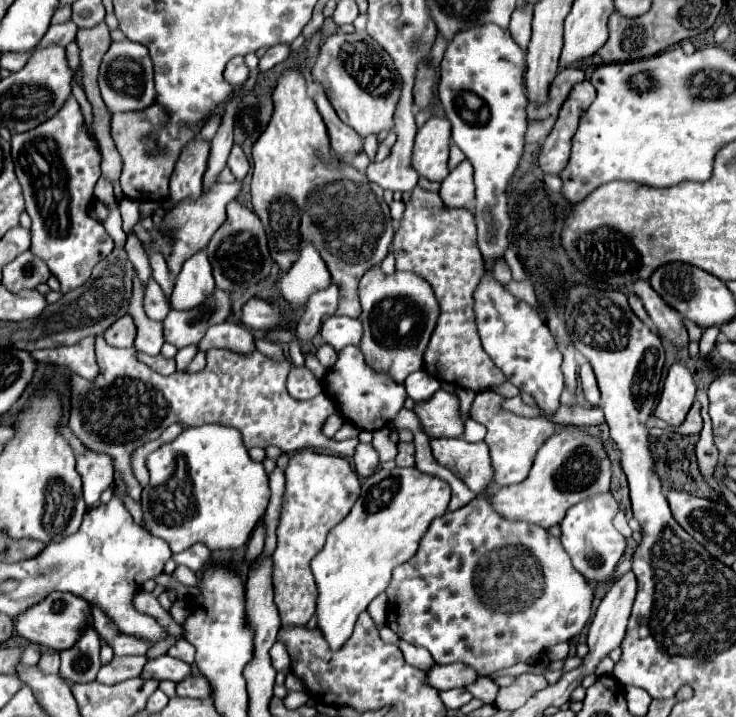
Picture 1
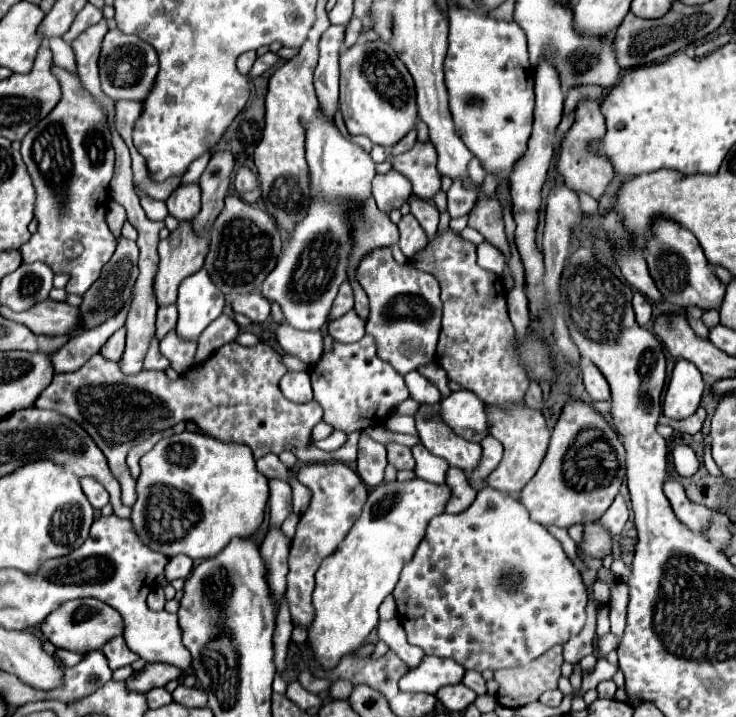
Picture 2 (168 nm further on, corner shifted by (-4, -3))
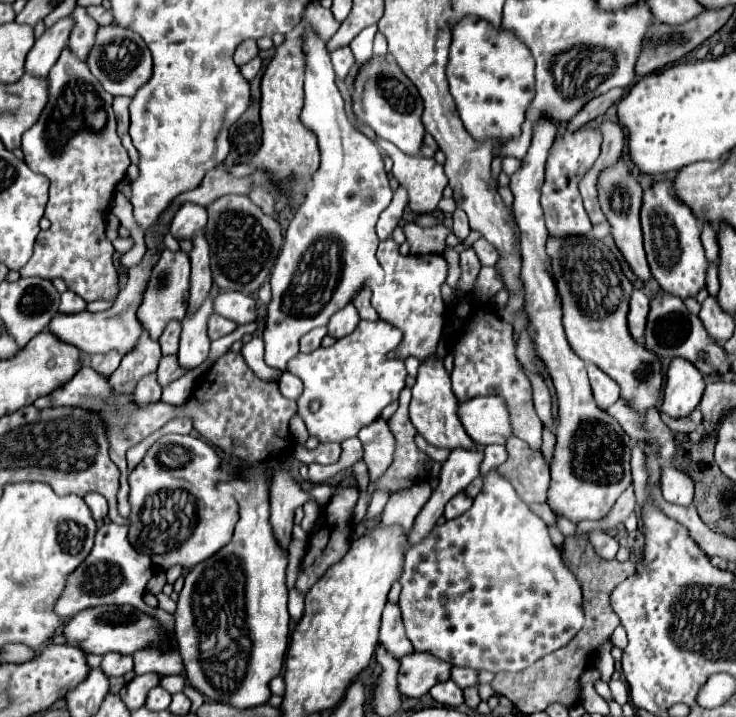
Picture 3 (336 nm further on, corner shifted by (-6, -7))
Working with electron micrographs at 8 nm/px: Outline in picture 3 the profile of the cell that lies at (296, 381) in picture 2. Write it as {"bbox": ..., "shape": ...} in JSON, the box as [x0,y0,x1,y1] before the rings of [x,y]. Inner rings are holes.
{"bbox":[278,373,302,399],"shape":[[[282,373],[282,377],[280,377],[280,381],[278,381],[278,387],[280,387],[280,393],[284,395],[284,397],[288,397],[288,399],[298,399],[300,397],[300,393],[302,393],[302,381],[296,377],[296,375],[292,375],[292,373]]]}

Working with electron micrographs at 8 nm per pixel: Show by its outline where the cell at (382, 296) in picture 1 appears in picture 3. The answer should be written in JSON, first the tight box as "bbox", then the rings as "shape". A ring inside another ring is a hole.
{"bbox":[368,239,448,359],"shape":[[[394,239],[380,241],[378,251],[376,251],[376,259],[384,269],[384,279],[382,279],[382,283],[368,283],[368,287],[372,289],[372,305],[374,305],[374,309],[382,321],[398,327],[404,333],[402,345],[392,353],[392,357],[400,355],[406,359],[406,357],[414,355],[418,359],[426,359],[430,353],[436,353],[436,347],[438,347],[438,341],[442,337],[442,329],[446,323],[446,305],[442,301],[440,289],[448,277],[448,261],[440,253],[400,255],[400,245]]]}

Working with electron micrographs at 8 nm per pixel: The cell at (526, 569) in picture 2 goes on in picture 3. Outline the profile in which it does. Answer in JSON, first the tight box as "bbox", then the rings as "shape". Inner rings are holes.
{"bbox":[398,469,584,673],"shape":[[[490,469],[484,475],[482,491],[476,495],[474,505],[462,517],[446,521],[444,525],[436,525],[432,529],[432,533],[422,543],[418,543],[418,545],[414,545],[406,551],[404,569],[402,569],[402,575],[400,575],[400,585],[402,585],[402,593],[400,593],[398,605],[402,609],[402,619],[404,619],[404,625],[406,625],[406,633],[408,633],[408,639],[412,641],[414,649],[416,651],[430,651],[438,659],[448,661],[450,665],[456,665],[456,667],[470,667],[470,669],[476,669],[476,671],[484,669],[484,671],[492,671],[492,673],[522,671],[528,665],[532,665],[534,661],[538,661],[540,657],[564,647],[584,625],[580,583],[576,581],[576,577],[562,563],[560,551],[550,541],[546,523],[518,497],[518,493],[510,485],[510,481],[506,481],[496,469]]]}

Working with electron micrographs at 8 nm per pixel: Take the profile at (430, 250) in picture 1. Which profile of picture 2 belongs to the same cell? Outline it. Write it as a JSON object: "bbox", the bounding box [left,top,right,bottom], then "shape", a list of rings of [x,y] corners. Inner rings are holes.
{"bbox":[408,227,530,405],"shape":[[[446,227],[434,239],[428,239],[426,247],[410,257],[408,263],[414,269],[432,273],[440,283],[444,317],[436,363],[448,373],[448,379],[476,393],[486,405],[522,401],[530,381],[514,357],[514,327],[508,317],[504,281],[476,263],[476,245]]]}

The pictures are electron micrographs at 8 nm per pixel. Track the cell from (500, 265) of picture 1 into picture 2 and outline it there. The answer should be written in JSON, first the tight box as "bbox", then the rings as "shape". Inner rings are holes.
{"bbox":[478,241,506,277],"shape":[[[488,241],[478,245],[478,263],[482,265],[482,269],[496,273],[498,277],[504,275],[506,269],[506,257],[502,255],[502,251],[498,251],[494,245],[490,245]]]}

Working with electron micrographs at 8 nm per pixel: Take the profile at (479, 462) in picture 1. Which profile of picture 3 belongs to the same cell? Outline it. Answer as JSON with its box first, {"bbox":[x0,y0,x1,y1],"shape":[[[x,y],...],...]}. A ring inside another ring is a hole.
{"bbox":[410,355,478,449],"shape":[[[438,355],[426,357],[418,367],[418,377],[412,387],[412,401],[410,401],[410,421],[418,429],[424,439],[436,447],[464,447],[464,449],[476,449],[478,445],[468,437],[464,431],[460,417],[458,417],[458,399],[450,387],[450,375],[444,369],[444,363]]]}

